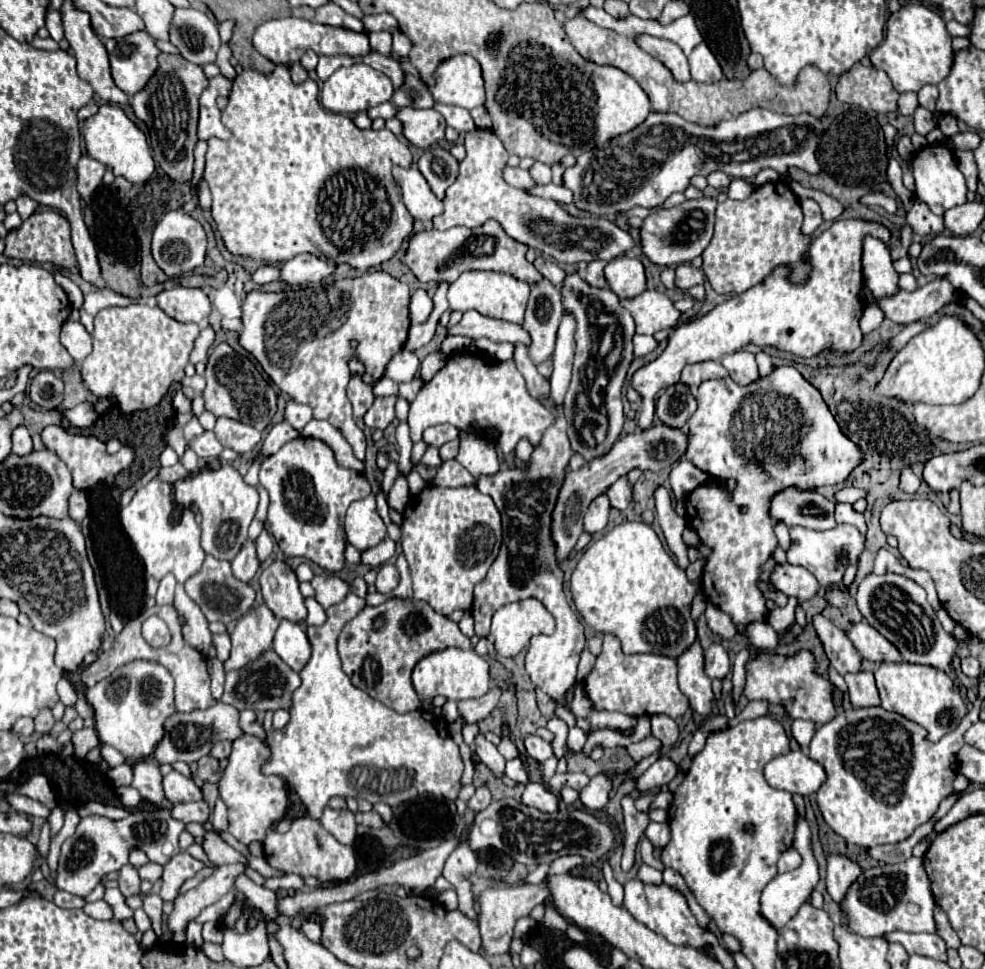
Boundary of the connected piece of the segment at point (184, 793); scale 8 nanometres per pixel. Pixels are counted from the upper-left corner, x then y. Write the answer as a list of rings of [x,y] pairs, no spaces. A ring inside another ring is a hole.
[[[171,770],[171,772],[163,778],[163,790],[165,790],[167,798],[171,798],[171,802],[175,802],[175,804],[179,804],[179,802],[203,800],[201,788],[199,788],[191,778],[179,774],[177,770]]]

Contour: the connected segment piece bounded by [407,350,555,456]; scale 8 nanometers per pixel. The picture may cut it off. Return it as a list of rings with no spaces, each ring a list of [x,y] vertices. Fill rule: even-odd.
[[[467,350],[449,356],[447,364],[423,384],[421,392],[411,402],[407,422],[413,442],[419,442],[421,432],[429,426],[453,424],[459,430],[481,430],[483,436],[495,442],[503,456],[509,456],[521,438],[539,446],[543,432],[555,422],[555,416],[549,408],[527,394],[523,376],[515,368],[513,360],[487,360]]]

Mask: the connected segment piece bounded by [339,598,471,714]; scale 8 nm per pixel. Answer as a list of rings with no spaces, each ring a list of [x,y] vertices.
[[[389,598],[379,606],[365,606],[339,634],[339,656],[345,674],[357,688],[399,714],[423,706],[423,700],[411,684],[415,664],[427,654],[441,652],[449,646],[469,650],[471,642],[453,620],[435,614],[427,602],[415,598]]]

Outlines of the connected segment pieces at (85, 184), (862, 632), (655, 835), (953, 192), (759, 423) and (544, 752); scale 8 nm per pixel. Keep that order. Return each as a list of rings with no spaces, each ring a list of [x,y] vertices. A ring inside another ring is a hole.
[[[83,154],[77,164],[77,174],[79,174],[77,190],[79,190],[81,198],[89,198],[95,192],[95,188],[101,184],[103,174],[105,174],[105,166],[101,162],[89,158],[87,154]]]
[[[861,620],[861,622],[853,624],[847,630],[847,636],[855,644],[861,658],[865,658],[865,660],[893,662],[893,664],[899,664],[903,660],[899,650],[885,636],[881,636],[873,626],[869,626],[867,620]]]
[[[651,822],[645,830],[645,836],[653,844],[653,848],[665,848],[669,842],[669,824],[667,822],[663,822],[663,824]]]
[[[927,146],[927,148],[919,150],[913,158],[913,176],[915,176],[915,186],[917,186],[915,196],[921,202],[925,202],[931,208],[931,212],[935,212],[939,216],[945,210],[967,202],[967,198],[965,198],[965,194],[967,194],[965,178],[959,172],[957,162],[953,158],[953,152],[947,146]]]
[[[779,366],[773,370],[773,374],[751,386],[737,386],[729,376],[703,382],[697,392],[697,410],[689,418],[689,434],[689,462],[719,480],[737,480],[735,494],[727,494],[719,484],[713,484],[703,488],[707,496],[689,496],[685,520],[687,526],[699,534],[701,542],[713,548],[713,554],[707,558],[701,582],[705,600],[727,612],[733,618],[737,630],[743,634],[747,622],[767,618],[765,598],[755,582],[759,578],[761,564],[773,554],[777,546],[773,532],[775,520],[771,520],[767,514],[767,502],[771,494],[787,486],[815,488],[825,484],[839,484],[861,462],[861,454],[859,448],[839,430],[839,426],[835,426],[835,418],[827,410],[821,394],[793,366]],[[739,506],[745,506],[747,510],[739,512]]]
[[[535,734],[525,740],[525,750],[527,750],[527,754],[529,754],[531,758],[535,758],[537,762],[545,762],[549,756],[553,756],[551,744],[545,742],[543,738],[535,736]]]

